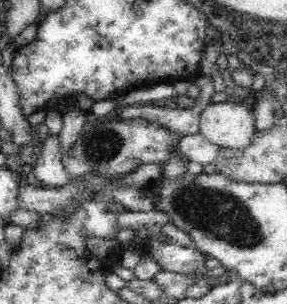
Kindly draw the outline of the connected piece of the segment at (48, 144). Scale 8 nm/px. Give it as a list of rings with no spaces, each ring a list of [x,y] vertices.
[[[52,134],[46,138],[42,151],[37,157],[36,165],[32,171],[36,179],[45,187],[60,187],[70,182],[75,182],[76,177],[72,176],[63,166],[63,154],[59,146],[59,134]]]

